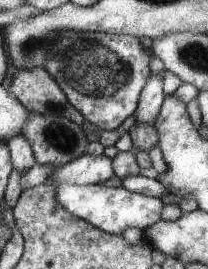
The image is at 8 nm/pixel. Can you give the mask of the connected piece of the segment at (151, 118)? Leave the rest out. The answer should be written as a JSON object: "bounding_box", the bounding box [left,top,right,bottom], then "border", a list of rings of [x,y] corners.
{"bounding_box":[135,70,167,122],"border":[[[165,70],[158,74],[152,74],[150,77],[150,82],[146,85],[145,90],[142,91],[141,102],[135,112],[136,122],[157,122],[167,97],[166,93],[164,93],[164,73]]]}

